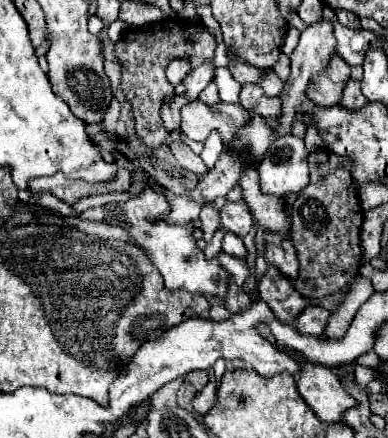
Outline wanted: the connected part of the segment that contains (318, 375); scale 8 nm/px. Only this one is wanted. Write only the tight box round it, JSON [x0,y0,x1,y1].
[296,362,354,422]

